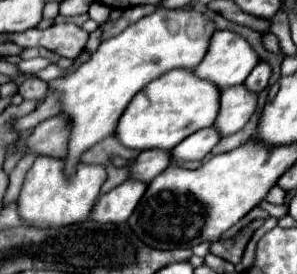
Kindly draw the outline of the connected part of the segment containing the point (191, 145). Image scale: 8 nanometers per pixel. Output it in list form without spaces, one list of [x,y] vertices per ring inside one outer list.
[[[212,125],[208,129],[200,129],[186,137],[180,145],[172,149],[172,159],[176,161],[200,161],[204,155],[212,151],[212,147],[222,139],[218,129]]]

